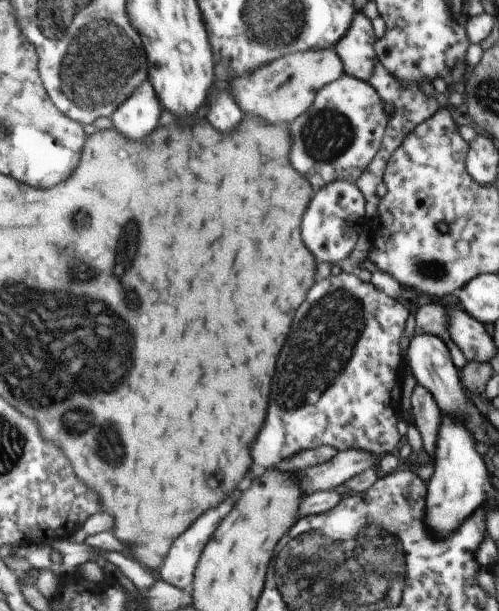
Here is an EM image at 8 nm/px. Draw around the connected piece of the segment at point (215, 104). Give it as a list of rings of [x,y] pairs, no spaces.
[[[222,89],[212,91],[212,99],[208,99],[208,121],[218,131],[228,133],[238,125],[240,119],[242,119],[242,111],[232,99],[232,95]]]

